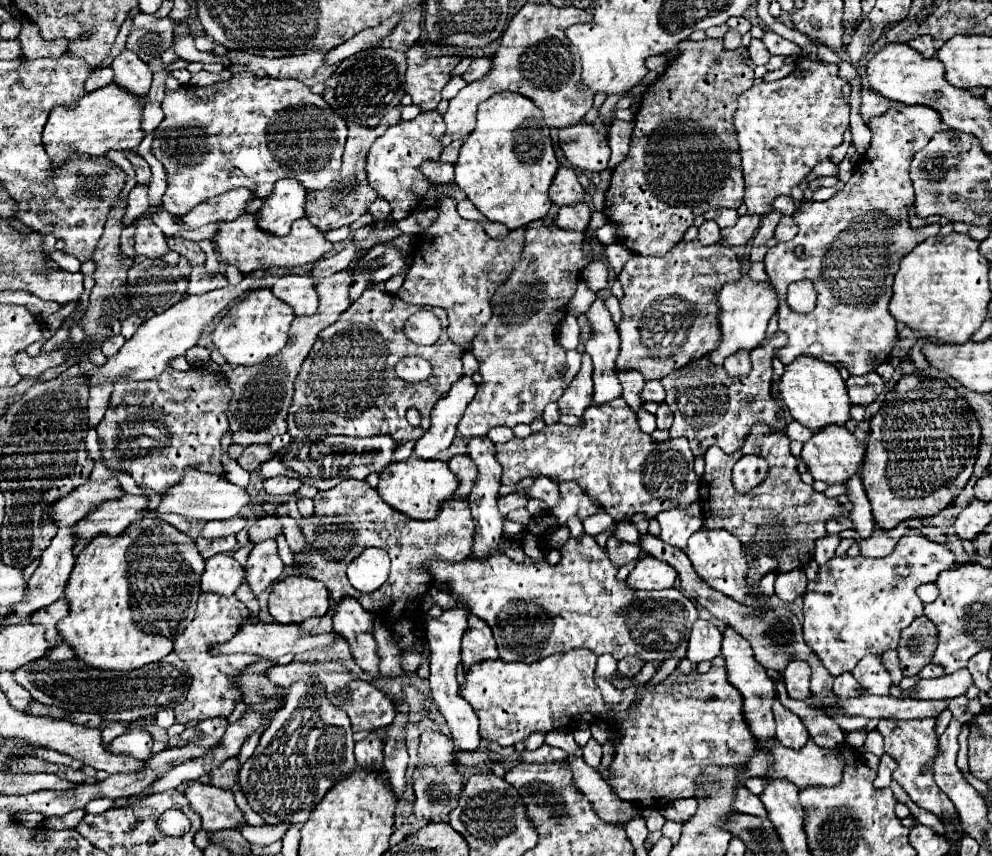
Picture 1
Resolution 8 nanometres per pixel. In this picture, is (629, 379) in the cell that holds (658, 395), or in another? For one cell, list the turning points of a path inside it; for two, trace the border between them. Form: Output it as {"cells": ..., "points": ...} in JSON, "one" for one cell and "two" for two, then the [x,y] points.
{"cells":"two","points":[[643,404],[641,403],[640,396],[646,382]]}

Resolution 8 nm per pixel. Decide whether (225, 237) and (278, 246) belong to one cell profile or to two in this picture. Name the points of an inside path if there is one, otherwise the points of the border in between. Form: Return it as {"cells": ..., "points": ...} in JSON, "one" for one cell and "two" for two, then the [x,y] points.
{"cells":"one","points":[[252,253],[263,251],[275,243]]}

